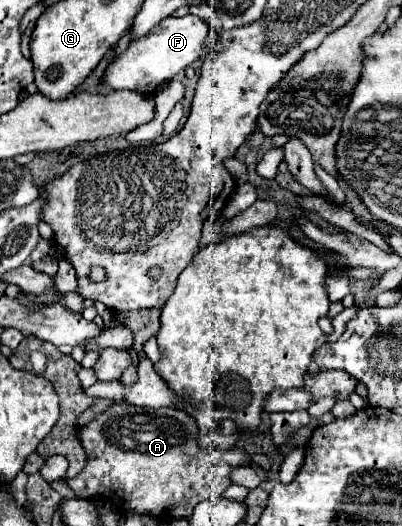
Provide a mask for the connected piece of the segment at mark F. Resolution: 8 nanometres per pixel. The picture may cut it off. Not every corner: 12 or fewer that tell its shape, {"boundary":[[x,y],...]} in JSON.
{"boundary":[[166,18],[104,72],[154,96],[206,52],[210,24]]}

